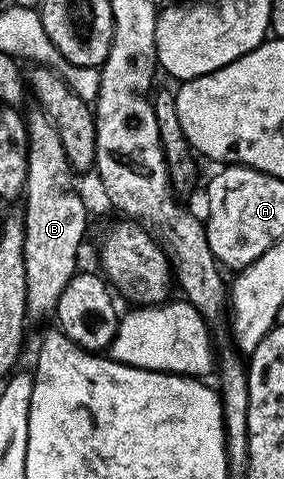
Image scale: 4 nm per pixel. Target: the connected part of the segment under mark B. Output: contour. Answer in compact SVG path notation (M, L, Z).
M34 108L26 119L26 189L24 209L24 272L28 280L26 317L50 318L60 300L60 292L79 269L78 249L86 234L86 206L76 191L70 190L72 167L64 152L60 132L41 108Z

